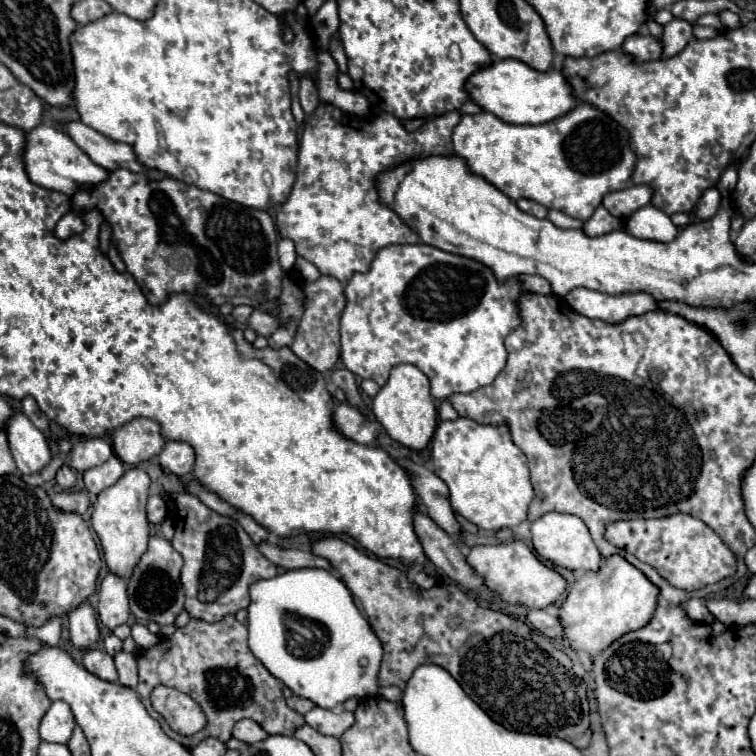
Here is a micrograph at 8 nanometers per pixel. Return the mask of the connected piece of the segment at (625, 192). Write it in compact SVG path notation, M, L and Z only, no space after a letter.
M632 185L628 189L622 189L622 191L614 191L614 193L608 193L602 201L602 205L614 215L614 217L630 217L634 211L638 211L640 207L646 207L650 205L652 201L652 187L648 185Z

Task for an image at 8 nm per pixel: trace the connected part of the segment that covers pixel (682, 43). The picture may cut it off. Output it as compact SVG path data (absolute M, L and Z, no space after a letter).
M672 19L666 27L664 27L664 35L662 35L662 59L670 59L674 55L678 55L690 41L692 37L692 25L682 21L682 19Z

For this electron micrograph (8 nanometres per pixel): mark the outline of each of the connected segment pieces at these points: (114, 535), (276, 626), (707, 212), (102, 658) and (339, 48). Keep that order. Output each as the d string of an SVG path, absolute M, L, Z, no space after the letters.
M132 467L128 469L112 487L104 489L92 511L92 527L100 539L104 559L112 573L120 573L120 577L128 577L136 567L136 561L142 557L148 547L148 519L146 519L146 501L148 501L150 477L144 469Z
M294 569L272 579L256 581L250 589L252 603L248 607L250 651L262 665L278 677L294 695L310 699L318 707L334 709L350 697L374 697L378 693L378 671L382 661L382 645L368 621L360 615L348 587L326 569Z
M712 187L712 189L708 189L708 191L704 193L704 197L700 199L700 205L698 205L698 209L696 209L696 217L698 217L698 219L710 219L710 217L716 215L718 207L720 207L720 193L718 193L716 187Z
M88 649L82 657L82 665L96 677L104 679L104 681L112 681L116 683L118 681L118 673L116 673L116 667L114 667L114 659L106 653L106 651L100 651L100 649Z
M335 36L329 43L329 51L338 65L338 69L342 73L348 72L348 58L344 52L343 46Z

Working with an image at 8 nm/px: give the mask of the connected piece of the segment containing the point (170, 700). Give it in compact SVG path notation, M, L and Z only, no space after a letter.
M158 685L152 691L150 701L171 729L183 736L198 733L206 725L206 715L200 709L200 705L190 695L174 689L174 687Z

